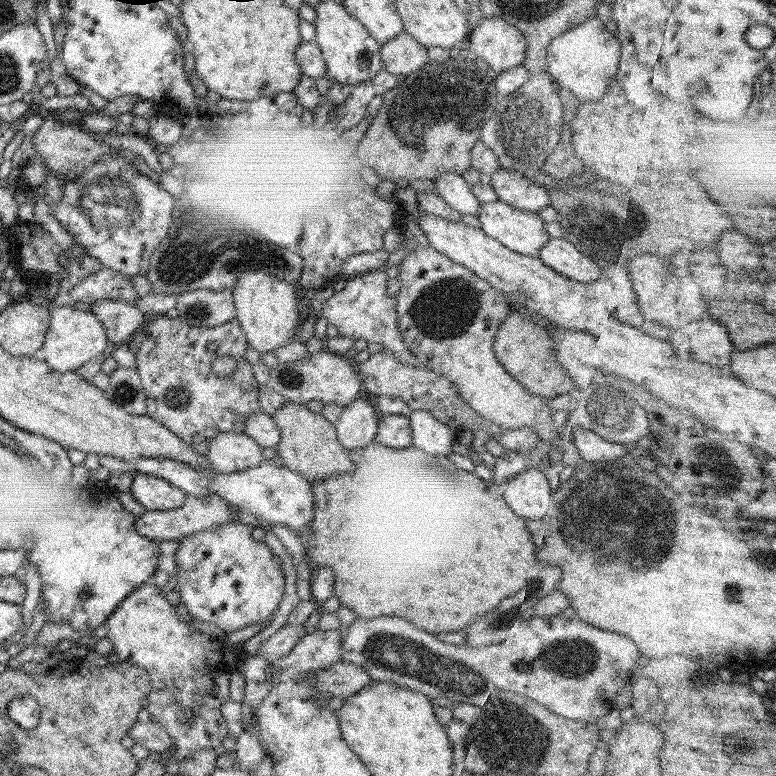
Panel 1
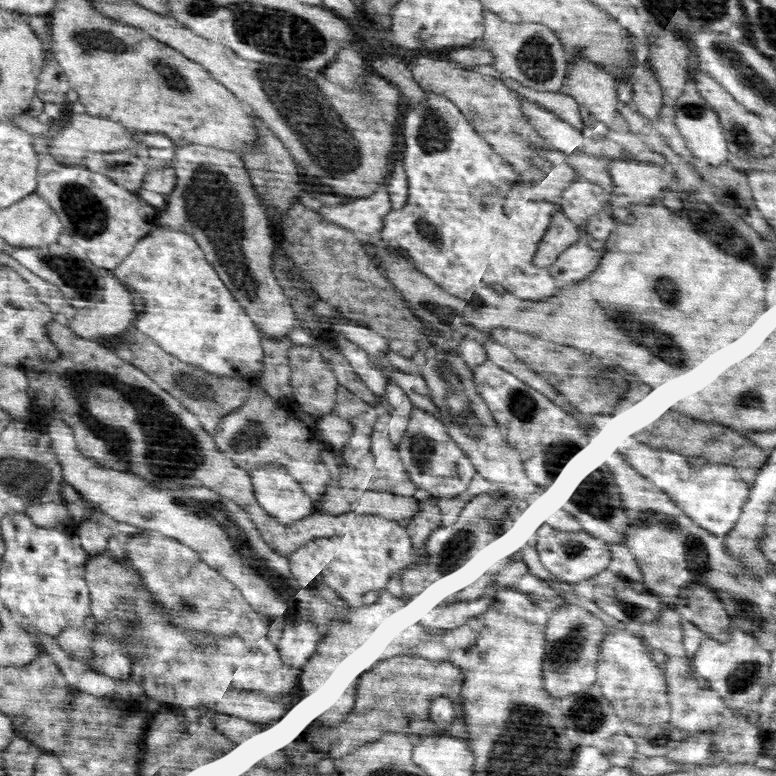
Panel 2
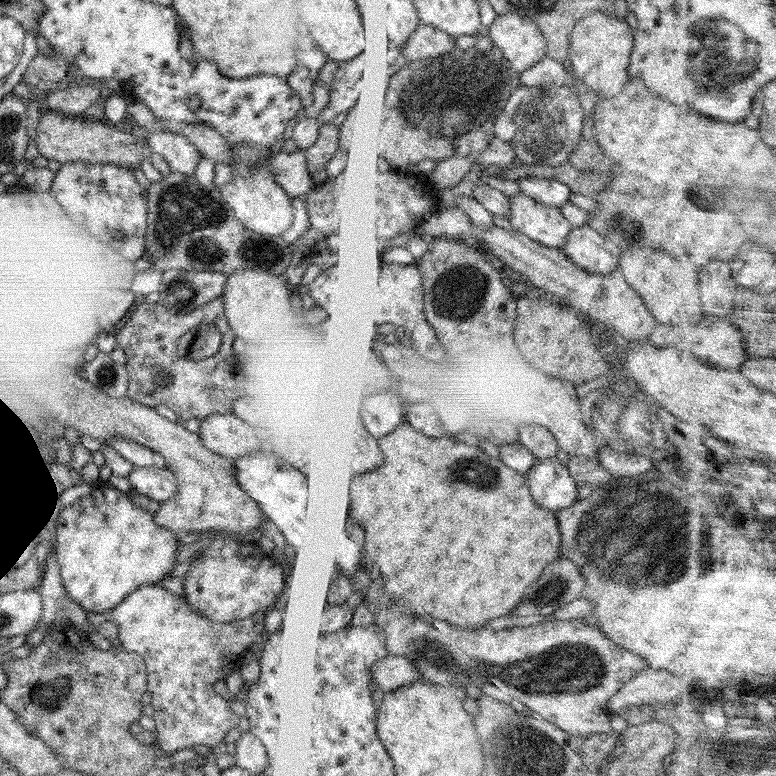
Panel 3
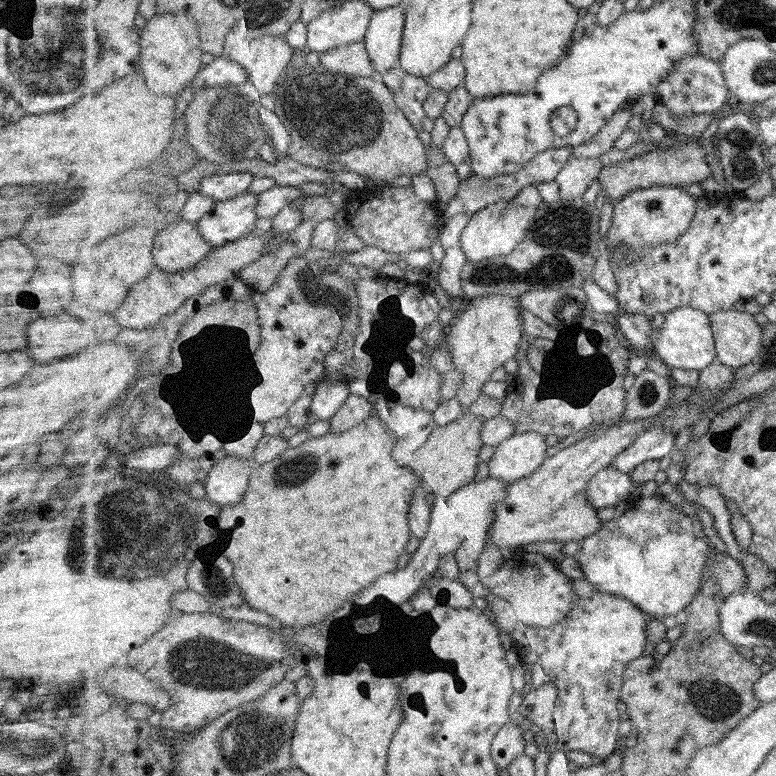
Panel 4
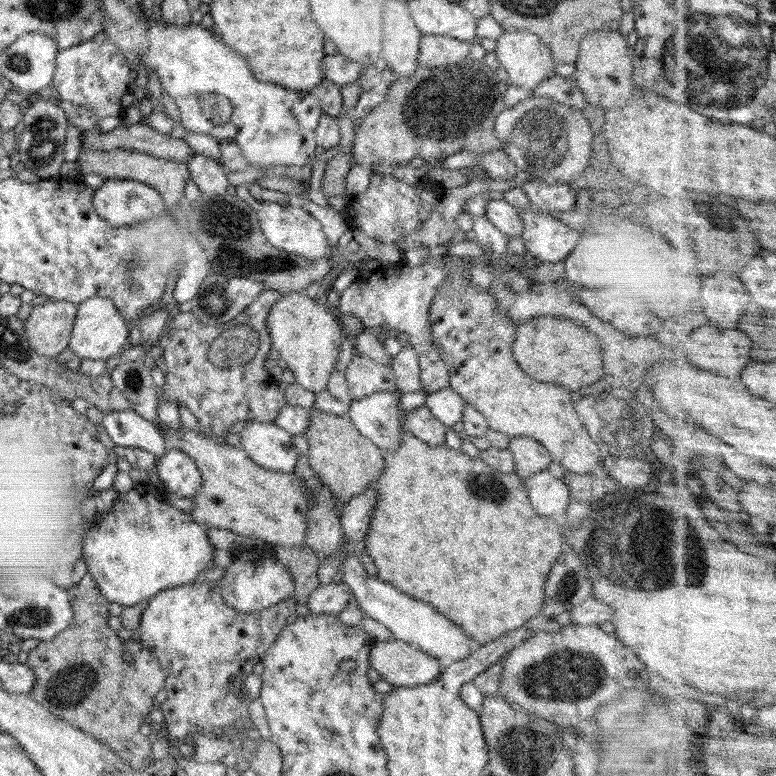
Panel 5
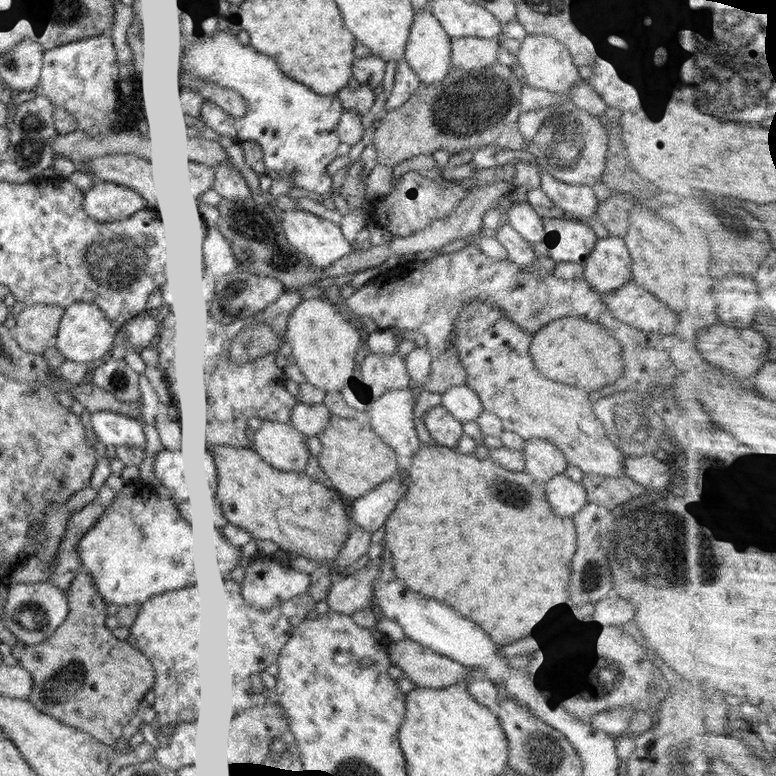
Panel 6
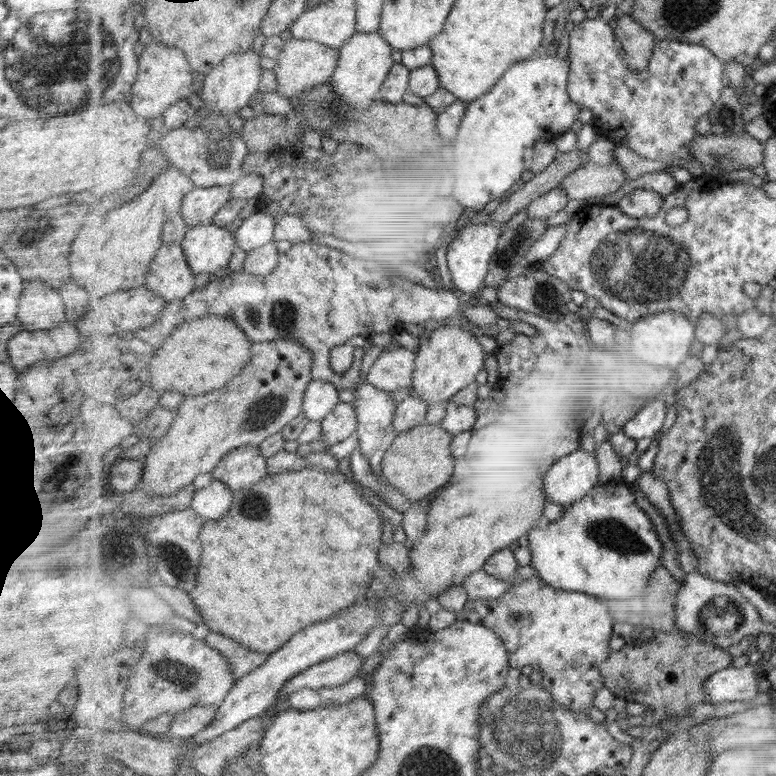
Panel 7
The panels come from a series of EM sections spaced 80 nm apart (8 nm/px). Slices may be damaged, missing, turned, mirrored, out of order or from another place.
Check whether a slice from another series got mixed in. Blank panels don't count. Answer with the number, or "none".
2

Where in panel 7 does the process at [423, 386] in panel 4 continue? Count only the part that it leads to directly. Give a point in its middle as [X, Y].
[392, 371]

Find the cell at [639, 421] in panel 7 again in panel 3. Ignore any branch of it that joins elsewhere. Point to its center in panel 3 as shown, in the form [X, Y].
[140, 456]

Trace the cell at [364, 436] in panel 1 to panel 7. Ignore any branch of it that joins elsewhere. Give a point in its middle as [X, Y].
[375, 409]

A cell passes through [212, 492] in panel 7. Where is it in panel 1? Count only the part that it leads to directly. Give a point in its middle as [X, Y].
[528, 495]

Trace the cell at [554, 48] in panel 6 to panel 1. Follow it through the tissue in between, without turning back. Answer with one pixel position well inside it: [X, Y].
[503, 48]

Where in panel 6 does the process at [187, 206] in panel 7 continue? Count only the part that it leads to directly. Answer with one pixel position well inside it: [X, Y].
[582, 201]

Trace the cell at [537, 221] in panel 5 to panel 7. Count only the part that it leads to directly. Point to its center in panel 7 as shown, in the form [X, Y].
[207, 248]

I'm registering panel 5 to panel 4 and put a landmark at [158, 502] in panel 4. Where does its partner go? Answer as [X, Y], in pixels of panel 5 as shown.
[612, 513]

